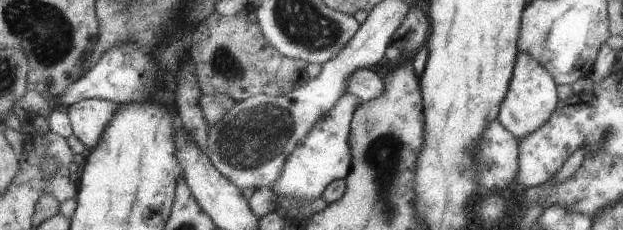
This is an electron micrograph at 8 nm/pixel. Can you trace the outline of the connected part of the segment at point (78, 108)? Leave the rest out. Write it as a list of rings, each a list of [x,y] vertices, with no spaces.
[[[88,98],[66,107],[72,133],[85,145],[89,151],[100,143],[112,117],[120,108],[110,100]]]

